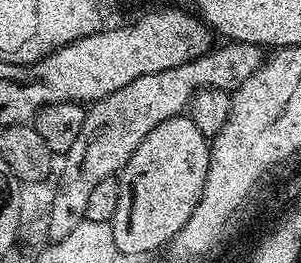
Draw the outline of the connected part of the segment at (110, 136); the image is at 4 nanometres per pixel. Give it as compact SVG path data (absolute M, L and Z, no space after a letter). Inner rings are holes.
M226 41L225 46L210 48L203 56L167 72L151 72L123 84L119 92L101 98L85 114L82 131L71 148L63 155L63 166L51 198L47 218L47 240L57 242L64 239L75 226L85 219L88 197L99 181L120 175L121 169L131 160L135 148L143 144L151 128L159 128L163 120L171 120L186 113L189 101L200 90L234 91L261 67L267 54L264 49L246 42Z

